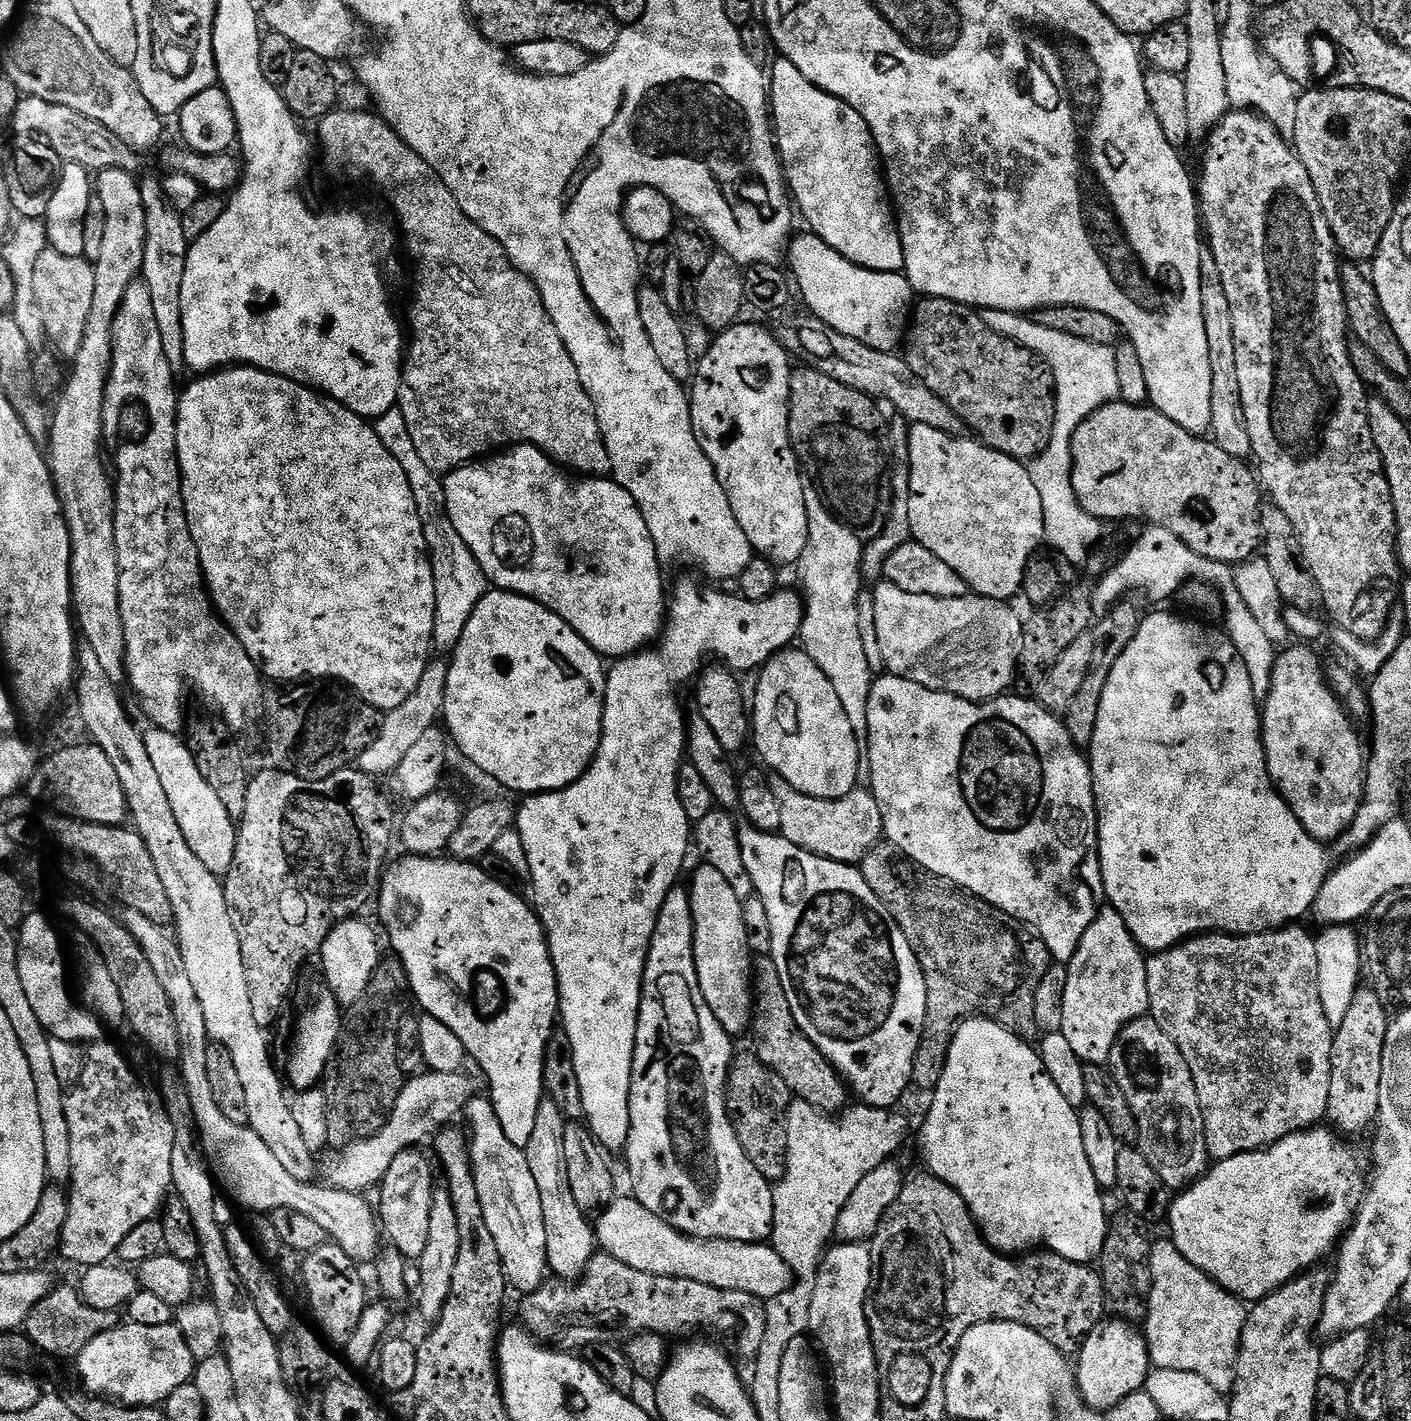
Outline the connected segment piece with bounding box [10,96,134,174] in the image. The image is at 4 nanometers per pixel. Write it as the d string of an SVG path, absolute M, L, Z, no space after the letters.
M24 96L12 115L11 131L16 136L36 137L48 144L60 155L60 159L77 164L99 174L106 168L131 169L134 150L118 138L106 126L102 126L94 118L86 118L86 114L78 114L78 110L70 110L70 106L58 106L54 102L46 102L42 98Z

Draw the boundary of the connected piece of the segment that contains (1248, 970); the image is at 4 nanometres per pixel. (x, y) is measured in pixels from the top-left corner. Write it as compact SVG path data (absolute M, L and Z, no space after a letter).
M1285 926L1271 928L1268 932L1255 932L1245 936L1233 936L1230 932L1206 932L1181 940L1165 952L1157 952L1147 957L1146 986L1150 986L1150 1006L1148 1011L1154 1022L1170 1034L1174 1046L1182 1050L1186 1066L1194 1078L1194 1090L1198 1090L1198 1102L1204 1119L1204 1133L1209 1157L1213 1161L1234 1158L1238 1154L1256 1152L1260 1148L1269 1148L1295 1132L1305 1128L1317 1127L1328 1115L1330 1102L1330 1054L1334 1029L1322 1010L1322 994L1318 994L1318 950L1316 936L1308 933L1304 926Z

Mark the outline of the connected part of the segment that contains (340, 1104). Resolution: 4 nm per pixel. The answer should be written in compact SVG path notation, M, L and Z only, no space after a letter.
M395 954L389 957L389 960L388 957L381 959L374 970L374 978L370 978L366 994L347 1009L342 1020L340 1041L328 1062L328 1071L324 1073L322 1091L328 1103L328 1142L336 1150L382 1130L386 1117L394 1110L394 1102L398 1102L398 1094L404 1088L406 1076L398 1066L398 1028L406 1015L404 999L409 999L410 989L400 957Z

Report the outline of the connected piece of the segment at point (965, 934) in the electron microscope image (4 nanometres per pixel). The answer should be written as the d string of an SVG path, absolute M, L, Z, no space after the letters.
M881 842L864 855L858 867L866 878L866 886L870 886L874 894L878 894L886 910L898 922L902 934L906 934L906 942L910 942L920 963L926 982L926 1018L922 1038L914 1054L912 1084L915 1087L935 1090L938 1082L942 1082L942 1070L946 1070L946 1058L952 1039L963 1021L973 1016L997 1020L1019 1040L1029 1042L1035 1041L1041 1035L1038 1022L1034 1018L1034 994L1038 994L1038 982L1046 978L1046 970L1053 963L1053 959L1048 953L1046 942L1028 925L1021 924L993 904L987 904L973 892L959 888L954 882L935 876L925 868L919 868L917 864L900 864L900 860L902 861L902 853L898 846Z

